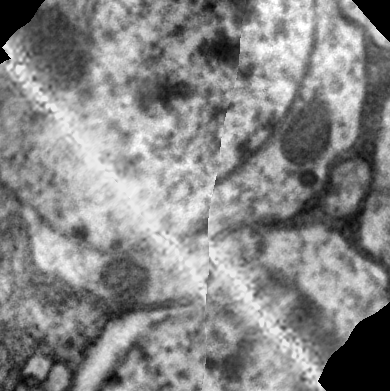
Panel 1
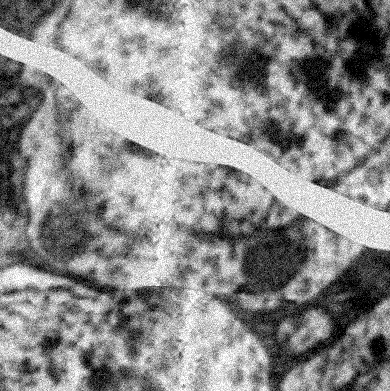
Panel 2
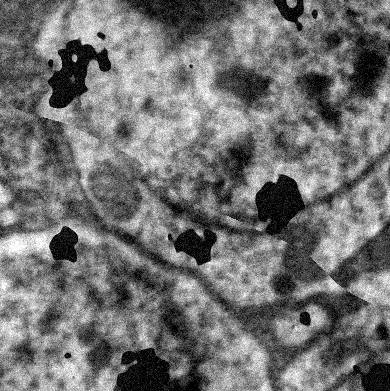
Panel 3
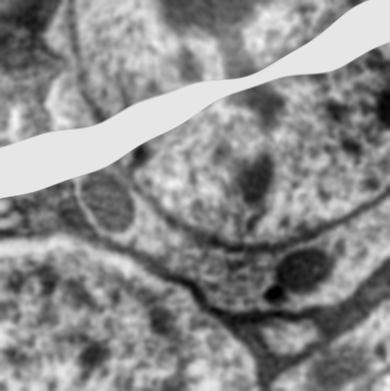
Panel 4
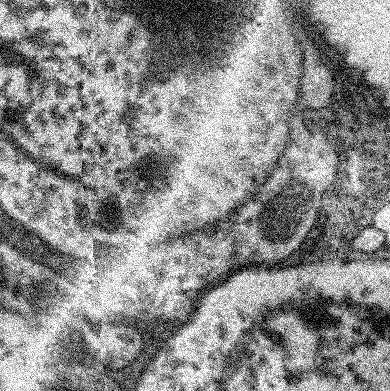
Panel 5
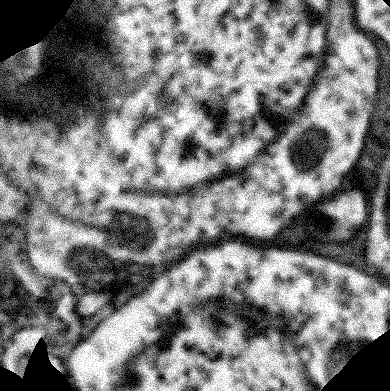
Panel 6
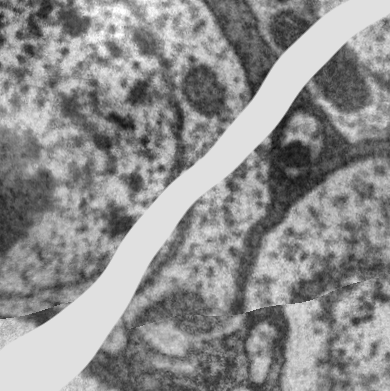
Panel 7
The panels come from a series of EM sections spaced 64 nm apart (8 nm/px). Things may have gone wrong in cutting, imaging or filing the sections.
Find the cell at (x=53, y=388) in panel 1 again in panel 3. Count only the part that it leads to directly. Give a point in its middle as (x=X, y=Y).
(x=6, y=219)

